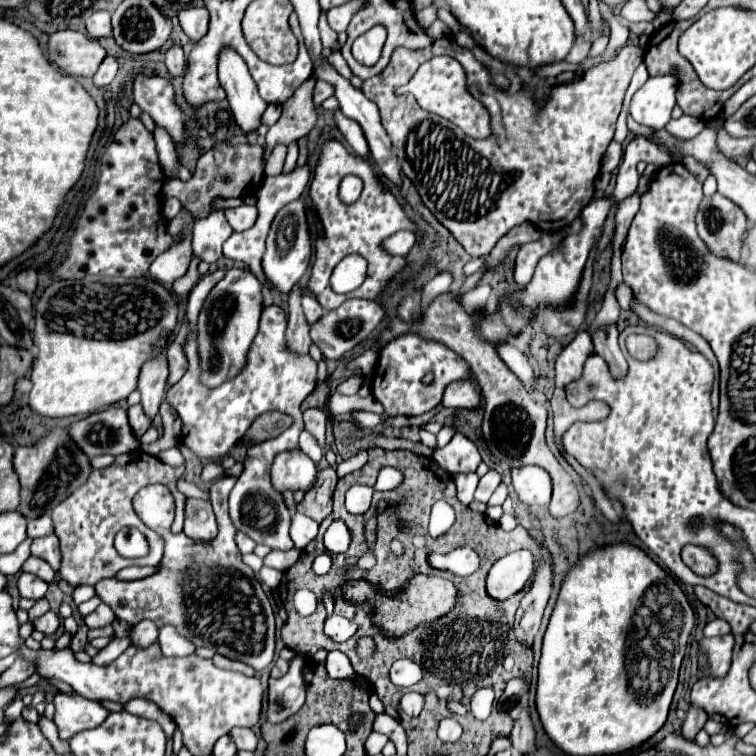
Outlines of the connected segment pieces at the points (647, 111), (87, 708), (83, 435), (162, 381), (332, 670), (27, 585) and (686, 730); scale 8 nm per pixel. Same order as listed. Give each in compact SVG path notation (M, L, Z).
M653 76L633 94L629 112L643 126L665 128L665 124L671 120L671 110L675 106L675 92L675 76Z
M57 692L53 702L55 702L53 722L57 724L61 740L71 740L77 732L95 728L109 716L109 710L105 710L99 702L87 700L75 692L71 694Z
M109 406L101 412L89 414L87 418L73 422L67 432L77 448L91 458L99 454L117 456L139 448L139 442L129 428L127 412L119 406Z
M165 352L155 356L155 360L149 360L139 376L139 392L141 392L141 406L145 414L153 420L159 412L159 406L165 398L165 388L167 388L167 358Z
M333 650L333 652L329 652L329 656L327 656L327 672L329 672L329 676L331 678L357 678L357 672L351 668L351 664L349 664L349 658L343 654L343 652L339 652L339 650Z
M23 572L17 588L19 588L21 598L43 598L47 592L47 582L41 582L37 576Z
M689 706L689 712L687 712L687 718L683 722L683 728L681 728L681 734L685 738L695 738L697 732L703 728L703 724L707 722L707 716L705 716L705 710L703 708L697 708L697 706Z

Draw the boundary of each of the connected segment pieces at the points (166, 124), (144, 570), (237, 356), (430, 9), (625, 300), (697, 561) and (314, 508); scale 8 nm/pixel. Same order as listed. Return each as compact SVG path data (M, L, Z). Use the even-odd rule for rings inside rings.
M137 76L133 94L139 108L147 112L157 126L165 128L177 146L185 142L183 112L175 104L175 88L169 78Z
M129 566L129 568L121 570L117 574L117 578L119 580L139 580L139 578L145 578L145 576L155 574L157 570L159 570L159 566L157 568L149 568L149 566Z
M243 268L227 270L225 278L209 292L199 314L199 350L203 370L201 382L205 386L215 388L241 372L249 346L257 334L261 310L261 284Z
M427 6L427 8L423 8L421 12L415 14L415 20L419 22L421 28L427 28L435 18L437 18L437 16L435 16L435 6Z
M621 284L619 288L617 288L617 300L619 300L619 304L621 304L621 308L623 310L633 310L631 306L633 306L633 296L631 296L633 292L629 290L629 288L625 288L625 284Z
M687 544L683 548L683 562L699 576L713 576L717 568L715 556L707 548L693 546L693 544Z
M331 466L323 468L309 492L305 492L305 498L297 504L297 510L317 522L323 522L331 514L331 494L335 490L337 478L333 474L335 470Z

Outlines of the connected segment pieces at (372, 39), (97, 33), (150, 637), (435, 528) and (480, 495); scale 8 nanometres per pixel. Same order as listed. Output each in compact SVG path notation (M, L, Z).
M373 26L371 30L367 30L363 36L359 36L353 42L355 60L359 60L365 66L373 66L381 56L386 38L387 31L384 26Z
M95 12L87 22L85 28L91 38L111 36L111 14L109 12Z
M141 620L141 624L135 624L131 630L131 642L135 646L147 648L157 640L157 632L159 628L151 620Z
M443 500L435 502L433 512L431 512L431 522L429 522L431 538L443 536L453 526L453 522L455 522L455 510Z
M489 470L489 472L479 480L479 486L477 486L477 492L475 492L475 500L477 500L477 502L487 502L499 484L501 484L499 472Z

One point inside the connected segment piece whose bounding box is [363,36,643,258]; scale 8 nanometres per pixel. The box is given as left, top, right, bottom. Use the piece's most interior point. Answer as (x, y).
(539, 166)

